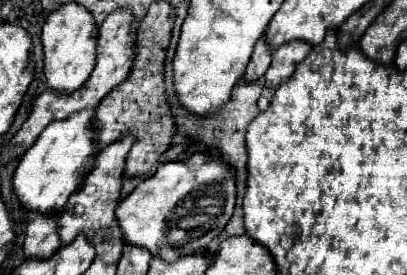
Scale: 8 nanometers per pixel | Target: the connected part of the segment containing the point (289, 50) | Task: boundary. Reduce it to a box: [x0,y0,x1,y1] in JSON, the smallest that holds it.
[266,41,310,89]

